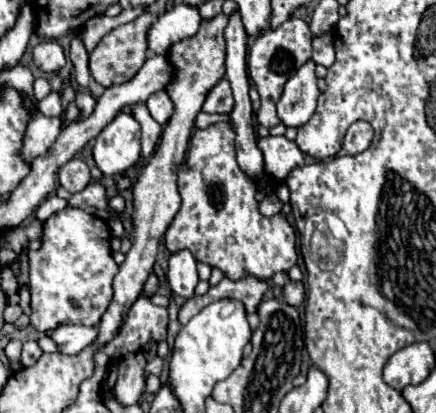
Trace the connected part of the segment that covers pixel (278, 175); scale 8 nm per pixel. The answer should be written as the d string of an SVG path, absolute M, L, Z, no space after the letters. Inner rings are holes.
M268 135L258 139L258 149L264 155L264 171L276 181L284 181L294 167L314 161L314 157L302 153L298 145L286 139L284 135L282 137Z

